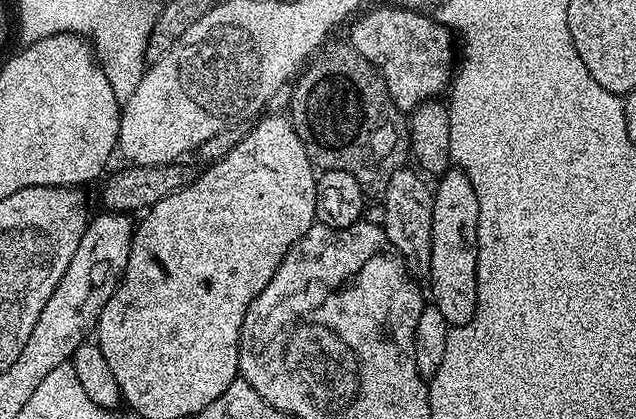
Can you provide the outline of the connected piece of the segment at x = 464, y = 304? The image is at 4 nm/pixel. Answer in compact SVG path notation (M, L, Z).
M449 169L439 176L432 192L434 209L432 210L432 252L430 253L430 265L428 266L428 275L432 279L432 299L431 302L446 317L446 321L452 327L460 327L464 323L469 323L476 312L476 230L478 229L478 197L474 197L474 185L470 185L470 177L459 169Z

